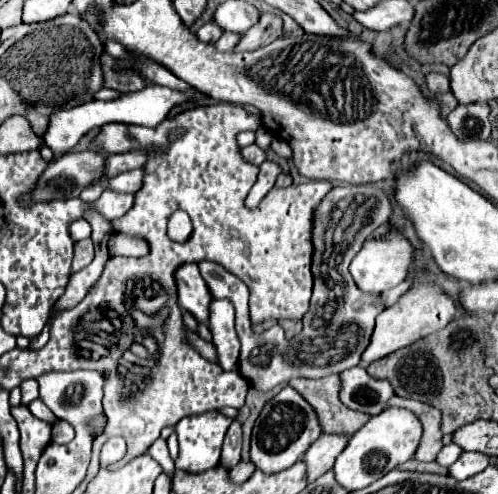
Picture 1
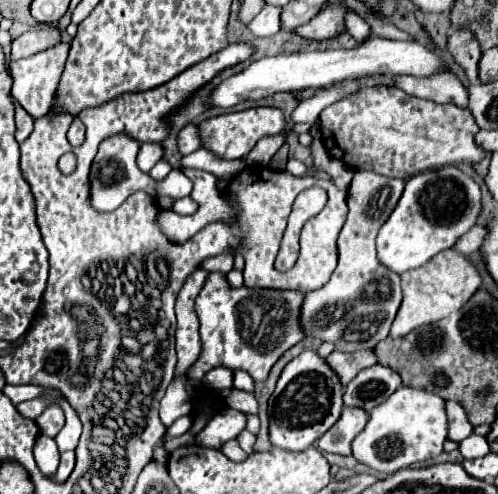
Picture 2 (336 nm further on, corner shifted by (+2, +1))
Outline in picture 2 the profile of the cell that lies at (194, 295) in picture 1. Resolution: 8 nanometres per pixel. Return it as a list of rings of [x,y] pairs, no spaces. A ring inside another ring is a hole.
[[[211,273],[195,299],[203,351],[197,363],[189,369],[189,379],[201,381],[207,371],[227,367],[231,371],[247,371],[255,383],[265,381],[279,357],[305,337],[301,329],[303,299],[303,291],[291,289],[233,289],[223,273]]]

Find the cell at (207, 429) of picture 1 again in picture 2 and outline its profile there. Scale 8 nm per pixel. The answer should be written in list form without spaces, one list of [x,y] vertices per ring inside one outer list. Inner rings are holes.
[[[225,407],[205,425],[205,429],[195,437],[195,443],[201,447],[217,449],[221,447],[221,443],[237,439],[237,435],[245,429],[245,425],[247,425],[245,413]]]

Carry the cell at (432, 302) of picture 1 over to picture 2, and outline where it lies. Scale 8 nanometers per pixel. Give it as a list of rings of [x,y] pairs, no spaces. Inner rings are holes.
[[[455,249],[443,251],[441,255],[433,257],[425,267],[405,271],[401,275],[403,281],[403,303],[399,307],[397,319],[393,321],[391,327],[391,337],[401,337],[413,331],[419,325],[435,323],[455,311],[461,309],[469,301],[469,297],[481,287],[481,273],[477,271],[475,263],[467,257],[461,255]]]

